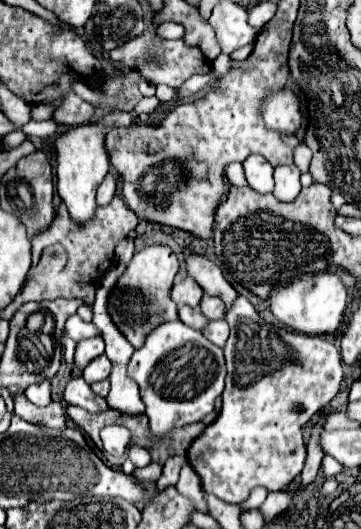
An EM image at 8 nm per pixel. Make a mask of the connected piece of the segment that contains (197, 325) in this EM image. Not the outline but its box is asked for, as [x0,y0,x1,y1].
[178,306,208,330]

